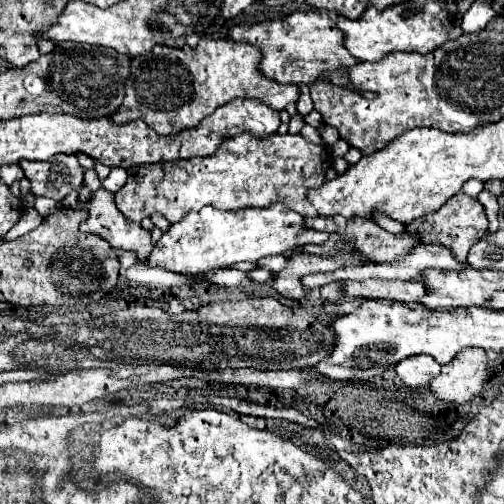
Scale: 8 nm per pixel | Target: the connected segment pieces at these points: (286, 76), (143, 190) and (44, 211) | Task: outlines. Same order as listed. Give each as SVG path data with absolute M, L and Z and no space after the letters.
M297 11L283 19L261 21L261 23L241 23L233 25L227 35L231 41L245 41L261 51L259 73L277 83L307 83L327 77L337 85L349 85L343 75L343 67L357 63L353 55L343 45L343 33L335 27L333 19L325 11Z
M239 133L235 137L225 137L217 151L209 157L191 157L179 161L159 161L143 163L127 169L127 183L115 193L117 209L129 219L141 223L153 213L161 213L171 223L181 221L189 211L199 211L205 205L213 205L221 211L241 211L247 207L269 207L273 203L283 203L299 215L317 217L313 205L309 205L307 191L325 181L325 169L331 167L331 155L325 145L315 145L305 141L301 135L275 135L275 137L249 137L249 133Z
M35 197L35 209L41 213L41 215L51 215L53 211L57 211L63 203L61 201L53 201L53 199L45 199L45 197Z

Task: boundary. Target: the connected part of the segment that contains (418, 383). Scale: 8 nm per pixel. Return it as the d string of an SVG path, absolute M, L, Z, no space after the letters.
M415 355L395 365L397 375L407 387L427 387L437 375L437 363L431 355Z

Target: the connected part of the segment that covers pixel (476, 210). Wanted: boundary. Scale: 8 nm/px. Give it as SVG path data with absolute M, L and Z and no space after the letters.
M459 193L457 197L451 197L435 213L427 213L425 217L419 217L417 221L413 221L409 225L409 231L425 233L425 241L423 243L443 243L443 245L449 245L453 249L453 253L457 253L459 257L465 259L467 251L471 249L471 245L477 243L481 239L481 235L487 231L487 217L485 217L483 205L475 197L469 197L467 193Z

